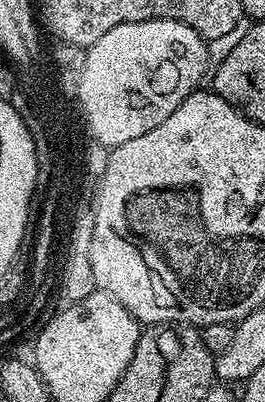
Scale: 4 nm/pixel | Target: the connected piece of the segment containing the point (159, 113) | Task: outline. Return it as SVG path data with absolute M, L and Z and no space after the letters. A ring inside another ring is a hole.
M174 18L138 20L137 22L113 26L113 30L106 32L97 43L86 49L87 57L83 60L83 69L80 70L79 74L77 73L77 90L81 94L81 102L87 104L87 120L90 128L95 128L95 136L103 136L107 149L120 148L125 142L133 142L133 138L141 138L141 134L149 134L149 130L153 130L153 126L161 126L161 122L165 122L165 118L169 118L169 114L173 114L173 110L177 110L177 106L181 106L181 102L186 96L190 96L202 85L199 83L202 82L203 75L205 75L204 80L208 75L209 57L207 46L208 41L199 35L196 28Z

